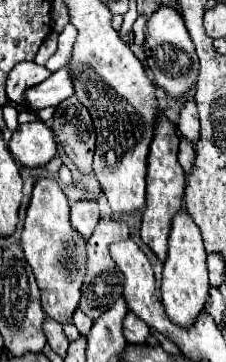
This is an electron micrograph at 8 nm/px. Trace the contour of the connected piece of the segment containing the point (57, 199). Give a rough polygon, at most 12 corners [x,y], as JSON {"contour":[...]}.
{"contour":[[39,179],[21,247],[45,313],[79,305],[85,239],[69,203]]}

